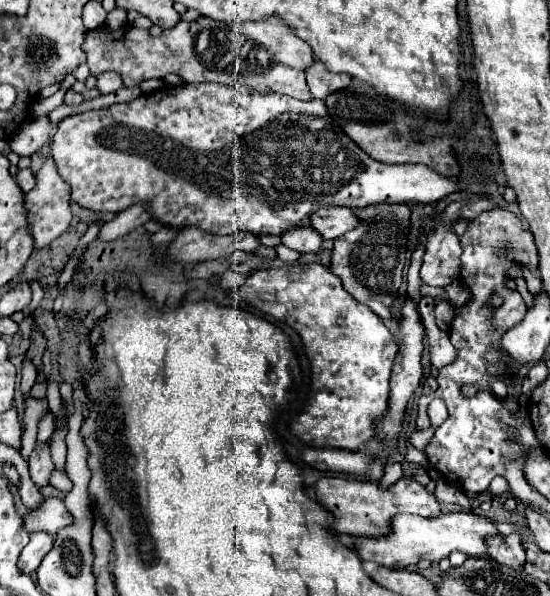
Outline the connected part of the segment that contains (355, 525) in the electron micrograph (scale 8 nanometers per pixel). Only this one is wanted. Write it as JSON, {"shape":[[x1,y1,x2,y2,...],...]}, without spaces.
{"shape":[[331,476,331,478,321,478,317,482,317,500,335,514,335,532,347,532,353,536,363,536,363,538,381,538,391,534,391,520,395,514,409,512,409,514,419,514,419,516,441,516,441,508,437,498,425,490,417,480,413,478,399,478,395,484,389,488,383,488,379,482,373,480,357,480,357,478,347,478,347,476]]}

